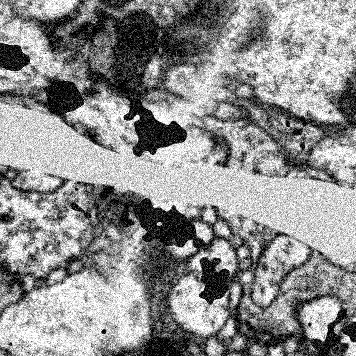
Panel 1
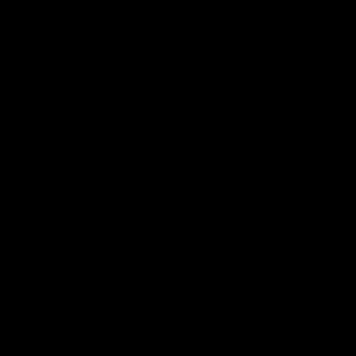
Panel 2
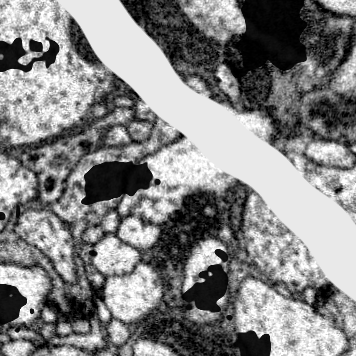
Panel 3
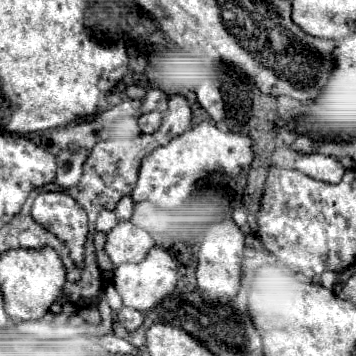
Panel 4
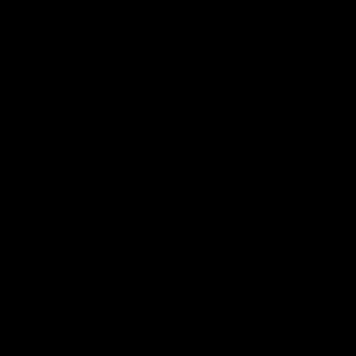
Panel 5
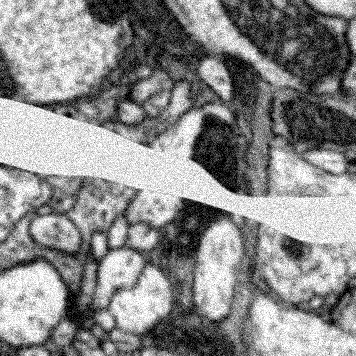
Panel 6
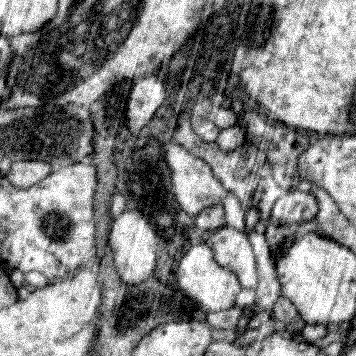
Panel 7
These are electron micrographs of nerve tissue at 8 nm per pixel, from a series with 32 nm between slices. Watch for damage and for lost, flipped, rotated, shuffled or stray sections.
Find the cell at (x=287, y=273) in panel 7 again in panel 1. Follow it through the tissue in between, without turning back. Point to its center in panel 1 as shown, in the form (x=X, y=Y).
(x=321, y=319)

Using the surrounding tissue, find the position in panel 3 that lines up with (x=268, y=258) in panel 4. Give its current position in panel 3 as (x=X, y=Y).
(x=253, y=273)

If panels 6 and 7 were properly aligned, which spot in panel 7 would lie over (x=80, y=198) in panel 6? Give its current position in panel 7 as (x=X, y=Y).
(x=269, y=174)

